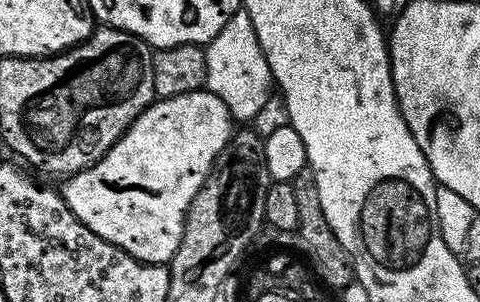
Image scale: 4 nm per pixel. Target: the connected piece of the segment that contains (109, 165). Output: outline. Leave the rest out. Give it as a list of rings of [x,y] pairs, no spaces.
[[[201,89],[182,93],[178,97],[156,99],[94,166],[63,180],[62,194],[66,205],[74,217],[98,233],[98,237],[110,241],[144,263],[167,264],[182,241],[184,219],[198,189],[202,189],[208,172],[233,134],[234,120],[224,102],[212,91]]]

